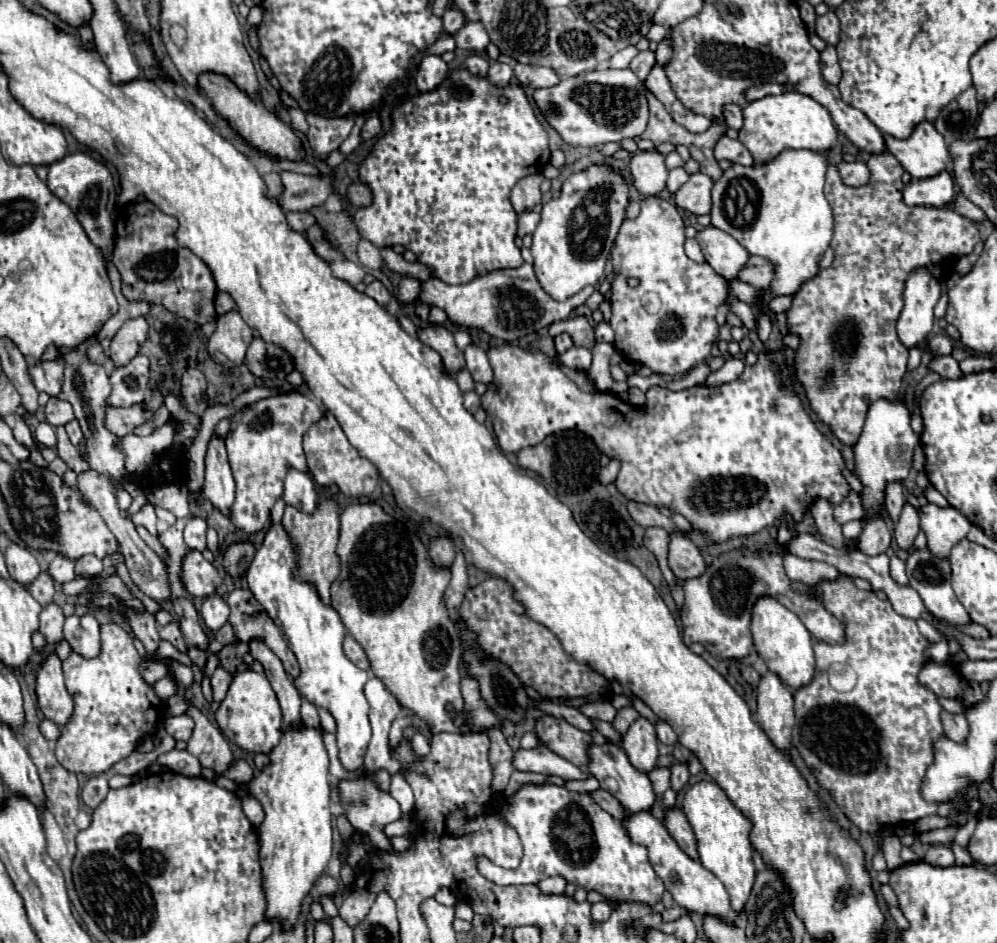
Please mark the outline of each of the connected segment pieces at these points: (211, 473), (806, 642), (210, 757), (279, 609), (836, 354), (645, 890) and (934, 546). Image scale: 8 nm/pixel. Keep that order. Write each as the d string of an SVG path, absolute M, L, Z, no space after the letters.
M217 436L211 438L207 458L205 458L205 498L223 514L231 516L231 506L235 500L235 480L227 462L225 442Z
M761 598L753 608L751 632L753 632L755 650L767 662L769 670L777 674L785 686L789 686L791 690L797 690L801 686L807 686L813 680L813 674L815 674L813 636L797 618L797 614L793 614L773 598Z
M189 704L185 714L189 714L195 722L193 736L187 742L187 752L193 754L203 768L215 768L217 772L225 772L235 758L221 730L213 726L193 704Z
M271 524L265 534L263 546L255 554L249 568L247 582L257 602L277 620L275 624L285 636L287 646L293 650L301 674L293 680L295 688L315 708L325 708L337 722L337 748L339 760L345 770L363 768L363 758L371 740L369 726L369 702L363 694L363 686L369 680L369 672L359 670L343 652L345 626L331 606L321 604L315 588L307 582L295 580L295 550L289 544L287 532L281 524Z
M881 154L881 156L871 156L867 160L867 168L871 172L871 178L865 186L859 186L859 188L849 188L845 184L841 184L841 178L839 178L839 172L835 170L835 166L831 166L827 170L827 182L825 182L825 196L831 204L831 210L833 210L833 218L835 218L835 232L833 232L833 240L831 240L831 248L835 250L835 260L829 268L825 268L821 272L821 276L817 276L817 280L811 280L809 284L805 284L805 288L801 288L801 292L797 296L793 296L793 302L791 302L791 308L787 310L787 330L789 334L795 334L799 336L801 344L799 348L795 350L795 376L799 380L799 384L803 386L805 390L805 396L809 398L809 404L811 404L811 410L815 412L815 416L827 424L833 432L833 436L843 444L843 446L853 446L857 440L859 440L859 434L863 430L863 424L865 424L865 416L869 412L869 406L877 400L897 400L899 396L899 388L901 388L901 380L905 376L905 370L907 370L907 348L897 342L897 332L895 332L895 322L897 322L897 316L901 314L901 308L903 308L903 288L905 288L905 280L911 276L913 270L917 268L929 268L929 272L937 278L937 280L945 280L947 278L947 264L951 264L953 260L961 258L961 256L967 256L973 252L973 246L979 242L979 230L977 230L977 222L953 212L951 208L909 208L905 206L903 202L903 166L893 158L893 154Z
M525 784L507 798L509 814L503 814L507 826L517 830L523 844L523 858L517 870L503 870L487 858L479 858L479 872L501 886L537 884L547 876L563 876L567 882L587 892L595 890L605 898L657 904L665 892L655 874L647 852L635 844L619 820L607 814L589 794L569 792L563 786Z
M925 504L919 508L921 530L927 536L927 548L937 558L949 558L951 548L963 540L971 528L971 522L955 508L939 508L935 504Z

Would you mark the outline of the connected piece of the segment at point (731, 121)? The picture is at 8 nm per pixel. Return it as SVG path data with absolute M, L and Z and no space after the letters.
M735 104L725 106L725 122L727 122L729 128L741 130L741 128L743 128L743 114L741 114L741 108L735 106Z

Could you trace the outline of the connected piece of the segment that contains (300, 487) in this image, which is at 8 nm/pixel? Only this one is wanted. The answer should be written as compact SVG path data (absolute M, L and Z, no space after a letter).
M289 470L285 478L283 500L287 506L293 506L305 514L313 514L317 508L317 494L313 488L313 480L297 470Z

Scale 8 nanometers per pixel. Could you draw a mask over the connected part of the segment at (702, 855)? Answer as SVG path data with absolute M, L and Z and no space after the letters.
M699 782L691 786L683 800L683 812L697 838L699 862L723 882L725 890L729 892L731 908L741 912L751 894L755 878L753 846L749 839L751 822L731 804L715 782Z

